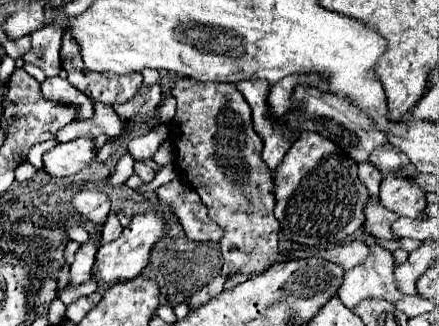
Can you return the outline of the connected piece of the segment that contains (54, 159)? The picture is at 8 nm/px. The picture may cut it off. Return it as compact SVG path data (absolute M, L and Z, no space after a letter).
M75 138L71 142L57 144L43 156L45 170L57 178L73 176L95 162L97 152L93 138Z

